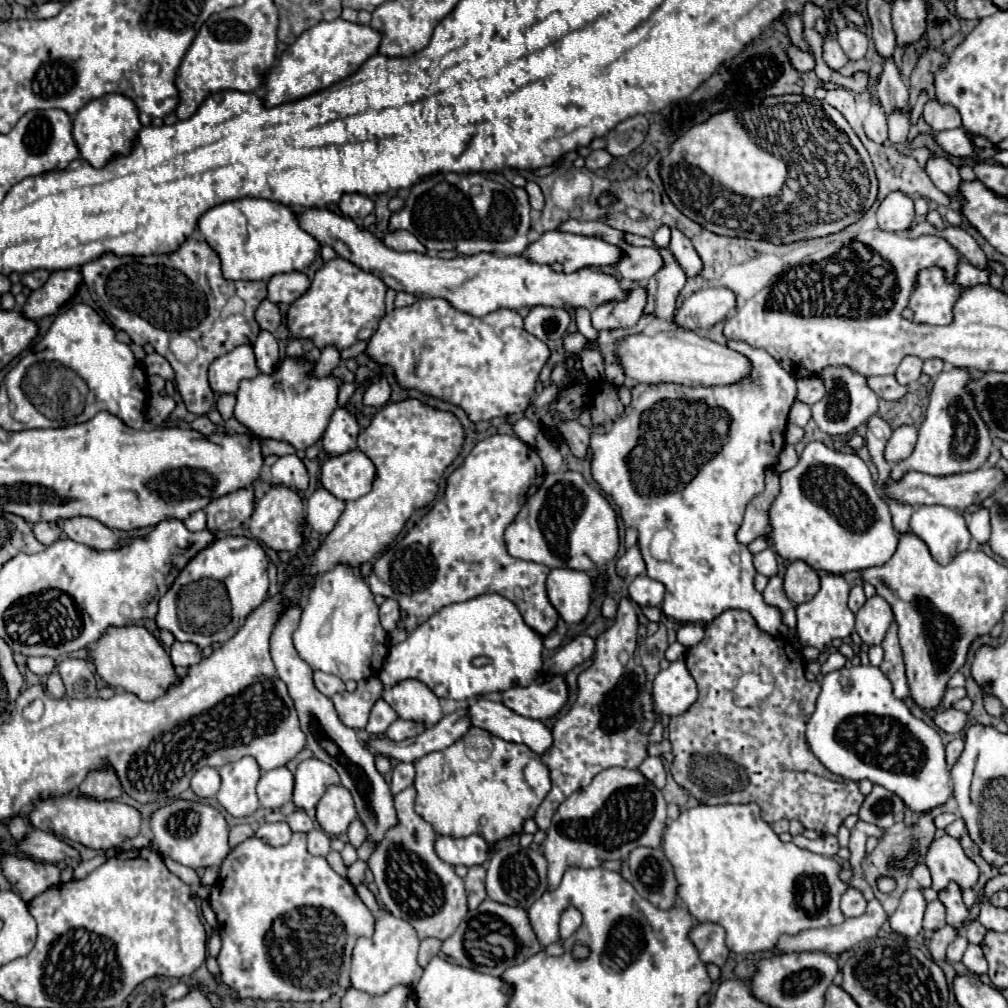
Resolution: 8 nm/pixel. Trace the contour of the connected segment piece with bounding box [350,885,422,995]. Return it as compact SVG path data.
M364 885L358 887L357 893L363 903L372 911L376 923L374 923L374 935L370 939L356 941L356 947L352 953L352 973L350 973L352 987L356 987L358 991L364 991L368 995L384 995L396 985L406 985L406 987L416 985L420 981L422 967L416 961L420 939L418 939L414 927L410 923L406 923L404 919L398 919L390 911L386 911L376 901L374 894Z

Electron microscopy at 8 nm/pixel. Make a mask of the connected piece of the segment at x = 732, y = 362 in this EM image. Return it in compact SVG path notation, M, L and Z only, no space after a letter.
M660 331L652 337L644 333L632 333L616 343L614 357L624 375L636 383L728 385L746 379L750 373L750 363L742 353L704 339L694 331Z

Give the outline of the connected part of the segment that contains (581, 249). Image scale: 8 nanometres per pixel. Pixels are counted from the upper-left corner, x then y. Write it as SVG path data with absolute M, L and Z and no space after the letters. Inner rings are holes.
M548 231L542 235L540 241L536 243L530 243L528 251L526 251L526 257L532 259L532 253L544 253L544 261L546 263L562 263L564 267L564 273L572 273L580 267L604 267L604 265L618 265L618 261L622 259L624 251L618 247L618 245L612 245L612 243L606 243L602 239L596 239L596 237L582 237L582 235L574 235L574 233L564 233L564 231Z

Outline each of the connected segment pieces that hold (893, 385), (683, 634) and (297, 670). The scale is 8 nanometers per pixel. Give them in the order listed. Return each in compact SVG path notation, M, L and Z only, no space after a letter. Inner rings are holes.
M894 375L866 377L866 385L882 399L900 399L908 393L908 385L900 385Z
M688 623L688 625L682 625L680 631L678 631L678 641L680 641L686 649L694 647L696 643L700 643L702 637L704 637L704 627L702 627L702 625L692 625L692 623Z
M288 607L272 631L272 639L270 639L272 661L276 665L278 677L286 683L288 693L294 701L296 711L298 711L300 729L306 735L306 747L314 753L316 759L332 765L338 771L342 785L354 797L358 819L366 827L368 841L378 845L384 839L384 833L398 823L390 785L386 783L384 775L378 773L378 769L374 765L374 755L370 751L364 751L364 745L358 741L356 733L350 727L342 725L342 721L338 719L338 713L336 713L332 701L328 697L324 697L314 687L312 667L300 659L300 655L296 653L294 643L292 643L292 633L296 631L298 623L300 623L300 607Z

